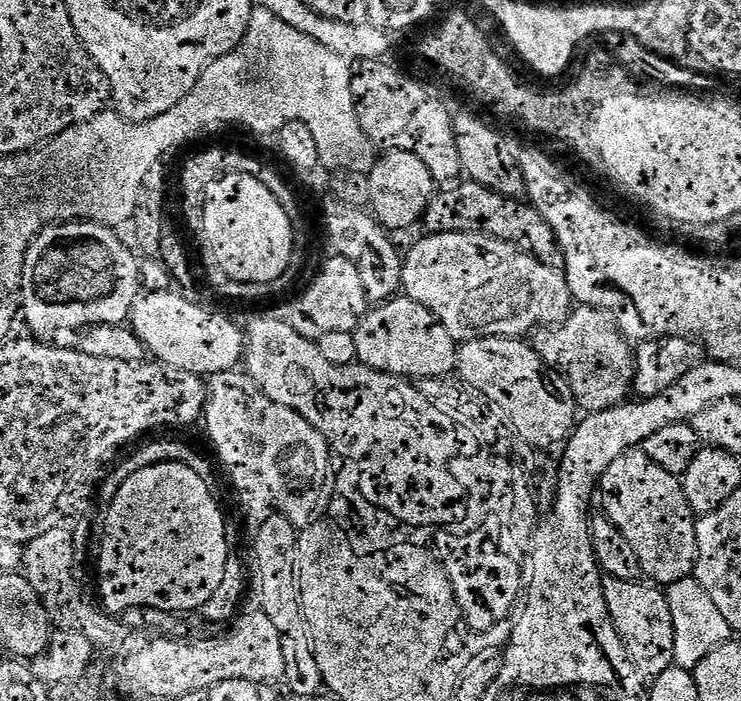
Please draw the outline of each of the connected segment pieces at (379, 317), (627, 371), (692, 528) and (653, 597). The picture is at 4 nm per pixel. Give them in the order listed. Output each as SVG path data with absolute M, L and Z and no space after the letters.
M391 298L369 310L354 332L354 346L358 346L360 364L412 382L435 380L457 371L457 341L426 306L407 298Z
M577 307L568 313L564 323L537 331L534 347L538 355L564 377L574 394L577 409L585 413L601 412L629 399L633 387L633 345L598 309Z
M643 450L623 452L614 462L610 462L610 470L600 479L598 500L604 503L603 515L610 523L625 535L627 542L634 548L641 564L643 575L649 581L660 586L669 586L680 579L691 577L696 571L696 520L691 506L686 502L684 485L681 477L662 470Z
M604 576L604 597L610 610L610 618L618 630L624 649L628 651L637 672L644 678L655 678L673 667L675 658L674 618L671 617L670 602L663 587L640 580L616 580Z

